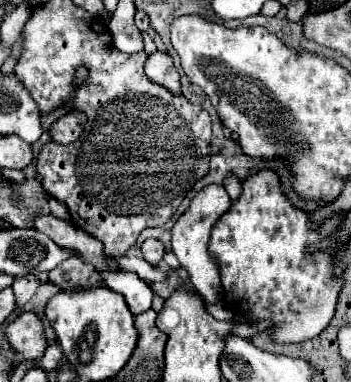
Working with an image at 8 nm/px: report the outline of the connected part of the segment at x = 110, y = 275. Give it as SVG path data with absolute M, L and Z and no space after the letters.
M101 272L103 284L109 286L115 292L121 292L125 296L125 302L131 310L131 314L143 314L145 310L151 308L151 298L153 292L145 280L141 280L135 272Z

